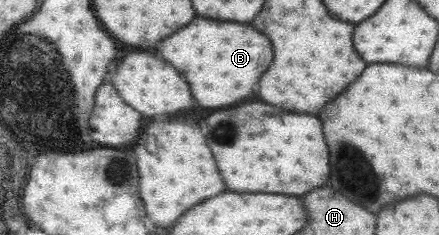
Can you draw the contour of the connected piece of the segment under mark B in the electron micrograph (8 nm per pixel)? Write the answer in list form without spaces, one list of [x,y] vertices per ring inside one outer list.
[[[197,17],[193,25],[177,31],[173,37],[167,37],[157,45],[157,51],[189,77],[189,85],[193,85],[193,93],[197,93],[197,103],[201,107],[227,107],[243,101],[253,93],[255,83],[273,61],[269,39],[253,27],[203,17]]]

